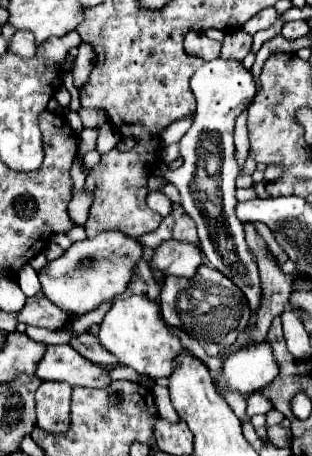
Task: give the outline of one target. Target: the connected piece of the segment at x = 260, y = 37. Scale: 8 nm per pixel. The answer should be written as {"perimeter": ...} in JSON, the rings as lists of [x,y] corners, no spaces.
{"perimeter":[[[279,16],[276,22],[274,23],[274,25],[272,25],[272,27],[255,33],[253,35],[253,43],[252,43],[251,52],[257,53],[266,41],[280,34],[283,25],[284,25],[284,21],[282,20],[281,16]]]}

